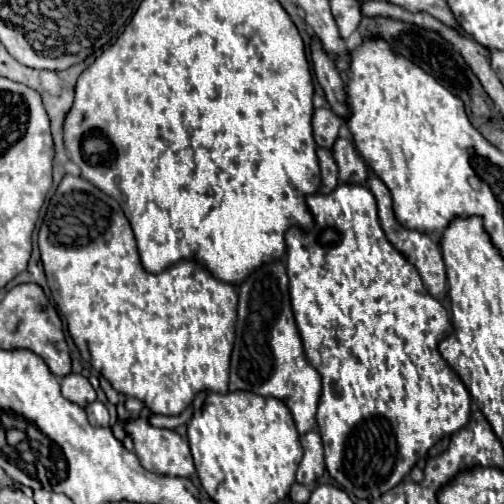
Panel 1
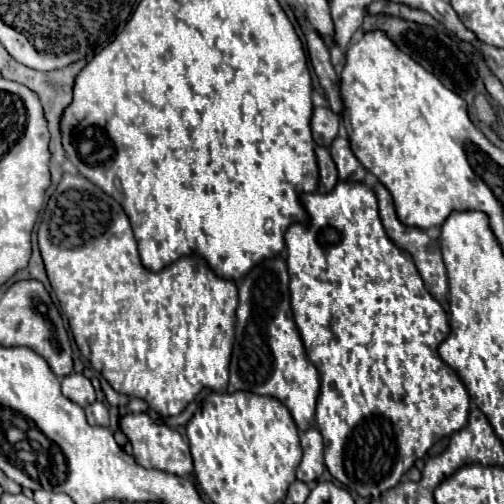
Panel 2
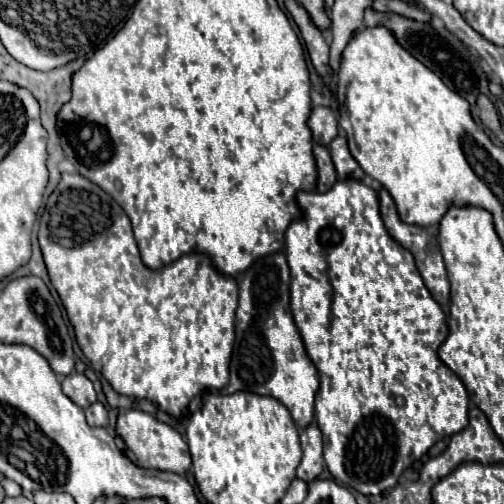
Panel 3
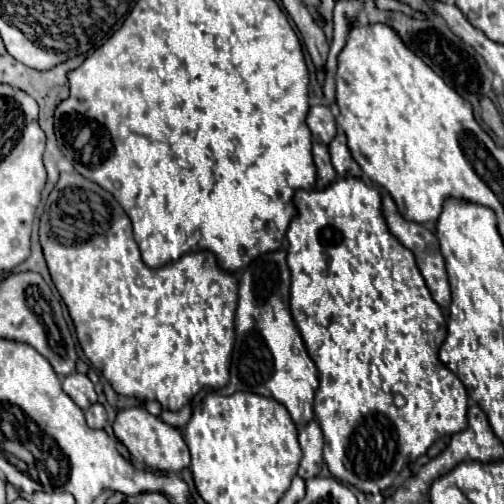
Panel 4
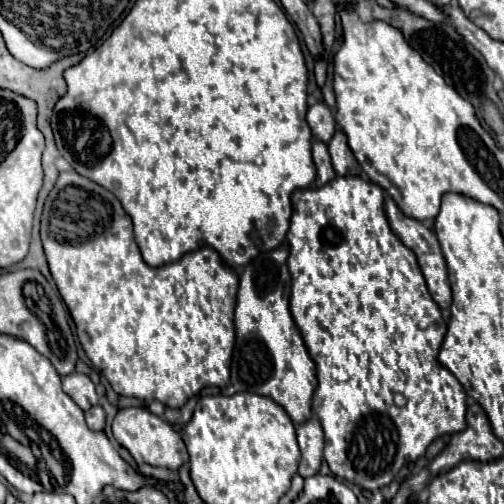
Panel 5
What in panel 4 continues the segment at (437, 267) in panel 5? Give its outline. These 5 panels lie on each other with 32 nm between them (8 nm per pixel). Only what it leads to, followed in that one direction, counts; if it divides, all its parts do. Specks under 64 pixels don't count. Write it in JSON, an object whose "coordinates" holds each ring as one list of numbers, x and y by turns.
{"coordinates":[[382,190,382,214,384,214,384,220,388,224,388,230,394,234,394,238,406,246,414,258,416,258,416,264,424,276,424,282,432,294,432,298,442,306,442,308,448,308,450,306,450,284,448,284,448,276,446,276,446,264,444,264,444,258,440,254,440,244,438,244,438,238,434,232,430,232,428,228,424,228,422,224,416,224,416,222,406,222,400,214,398,214,398,208,392,200,392,196]]}

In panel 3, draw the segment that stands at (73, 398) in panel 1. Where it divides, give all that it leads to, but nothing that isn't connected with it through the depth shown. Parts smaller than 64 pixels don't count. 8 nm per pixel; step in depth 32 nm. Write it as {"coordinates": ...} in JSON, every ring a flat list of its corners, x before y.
{"coordinates":[[78,372,64,376,62,392,80,408,88,408,90,404,96,402,96,392,94,392,92,382,84,374,78,374]]}

